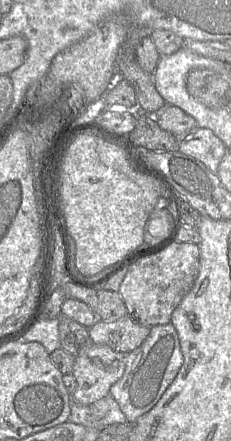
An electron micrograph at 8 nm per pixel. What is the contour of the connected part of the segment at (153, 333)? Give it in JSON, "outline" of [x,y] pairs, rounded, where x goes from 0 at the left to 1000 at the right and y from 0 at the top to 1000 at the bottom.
{"outline":[[[727,732],[654,741],[619,778],[550,800],[532,853],[472,884],[472,896],[506,909],[554,959],[580,964],[606,943],[675,918],[753,864],[788,825],[792,805],[753,739]]]}

